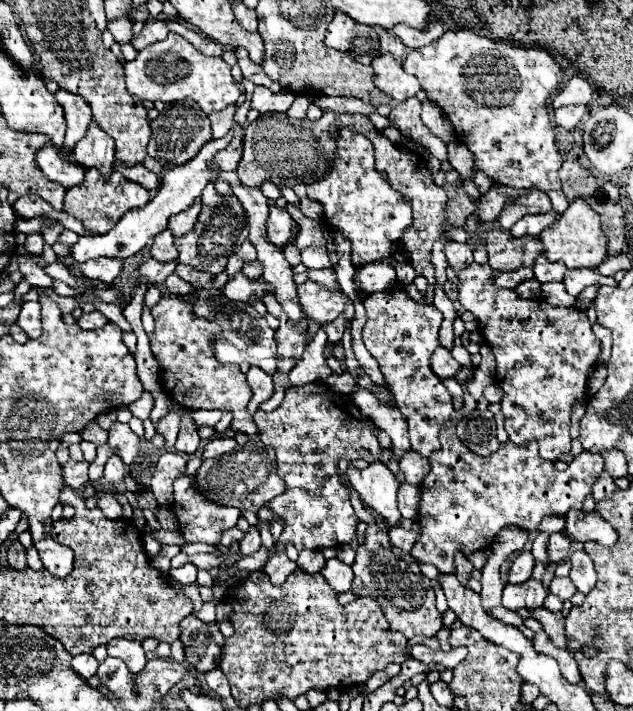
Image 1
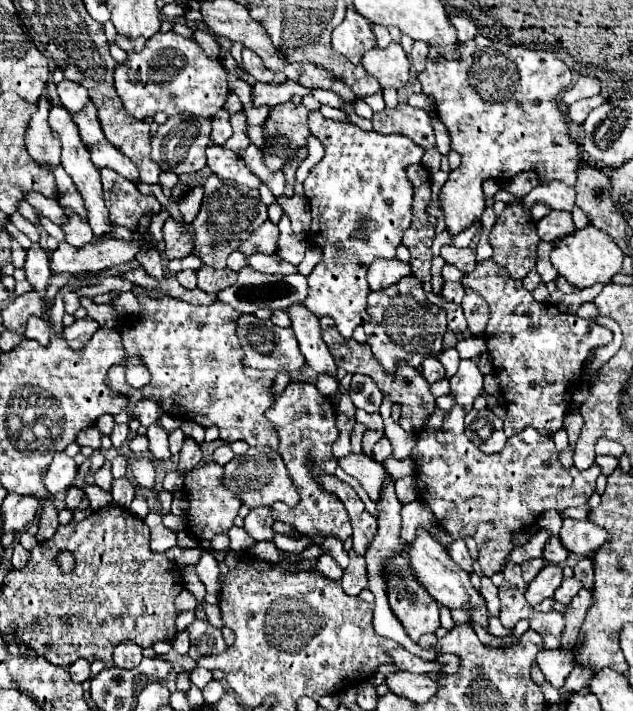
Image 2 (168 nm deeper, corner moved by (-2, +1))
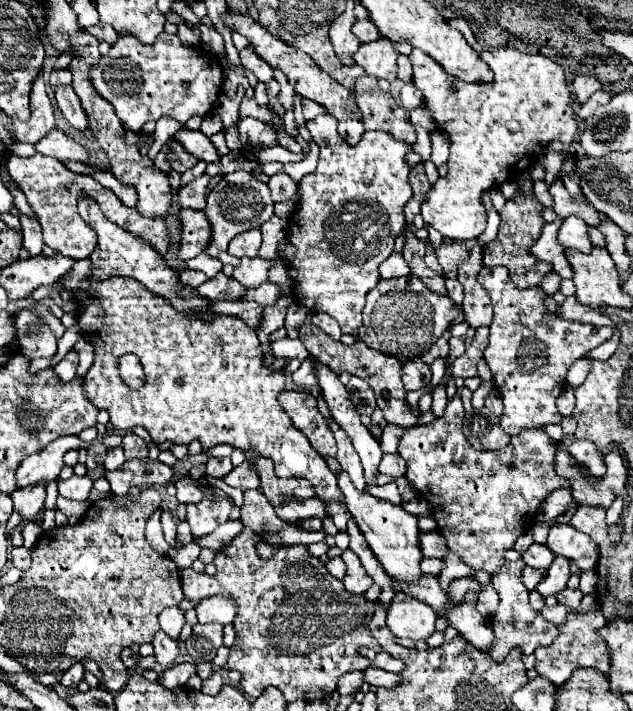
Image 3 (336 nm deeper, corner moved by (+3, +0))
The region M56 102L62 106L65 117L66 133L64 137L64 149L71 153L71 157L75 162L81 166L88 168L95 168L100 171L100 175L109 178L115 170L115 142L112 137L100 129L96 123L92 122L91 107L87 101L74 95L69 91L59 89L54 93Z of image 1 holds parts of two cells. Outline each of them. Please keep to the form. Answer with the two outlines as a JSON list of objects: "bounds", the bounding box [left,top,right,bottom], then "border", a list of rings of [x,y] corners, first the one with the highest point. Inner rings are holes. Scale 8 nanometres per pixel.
[{"bounds":[54,89,92,153],"border":[[[63,89],[56,91],[54,98],[62,106],[65,117],[64,149],[72,153],[73,147],[82,139],[83,135],[86,135],[88,126],[92,122],[91,107],[80,95],[74,95]]]},{"bounds":[71,122,115,179],"border":[[[91,122],[86,135],[73,147],[71,157],[87,170],[95,168],[108,179],[115,170],[115,142],[108,133]]]}]

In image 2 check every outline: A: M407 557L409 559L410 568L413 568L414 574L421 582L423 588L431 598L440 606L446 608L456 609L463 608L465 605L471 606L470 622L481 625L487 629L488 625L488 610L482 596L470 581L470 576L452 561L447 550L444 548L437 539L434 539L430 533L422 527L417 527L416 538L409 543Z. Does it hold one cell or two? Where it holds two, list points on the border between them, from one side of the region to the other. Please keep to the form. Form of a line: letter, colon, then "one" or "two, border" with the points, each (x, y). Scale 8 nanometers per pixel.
A: one

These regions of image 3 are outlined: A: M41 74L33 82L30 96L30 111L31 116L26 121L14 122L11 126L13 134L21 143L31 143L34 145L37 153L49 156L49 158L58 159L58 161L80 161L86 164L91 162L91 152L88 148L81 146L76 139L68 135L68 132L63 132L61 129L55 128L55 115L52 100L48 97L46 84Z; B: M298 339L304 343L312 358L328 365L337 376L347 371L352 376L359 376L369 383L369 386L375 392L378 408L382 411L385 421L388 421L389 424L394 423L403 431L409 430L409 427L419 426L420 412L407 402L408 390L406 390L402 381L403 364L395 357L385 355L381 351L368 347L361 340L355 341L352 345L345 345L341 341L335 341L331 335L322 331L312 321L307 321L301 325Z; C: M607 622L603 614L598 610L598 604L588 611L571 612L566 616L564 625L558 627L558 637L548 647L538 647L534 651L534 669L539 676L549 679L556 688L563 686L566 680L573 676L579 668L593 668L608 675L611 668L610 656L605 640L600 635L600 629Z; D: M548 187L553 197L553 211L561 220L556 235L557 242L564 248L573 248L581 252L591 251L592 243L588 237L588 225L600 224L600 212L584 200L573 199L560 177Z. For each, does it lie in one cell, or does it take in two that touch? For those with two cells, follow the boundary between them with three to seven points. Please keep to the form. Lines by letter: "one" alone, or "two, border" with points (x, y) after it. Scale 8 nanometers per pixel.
A: two, border (54, 128), (44, 136), (34, 146)
B: one
C: one
D: two, border (561, 221), (567, 215), (572, 214), (579, 216), (588, 224)

